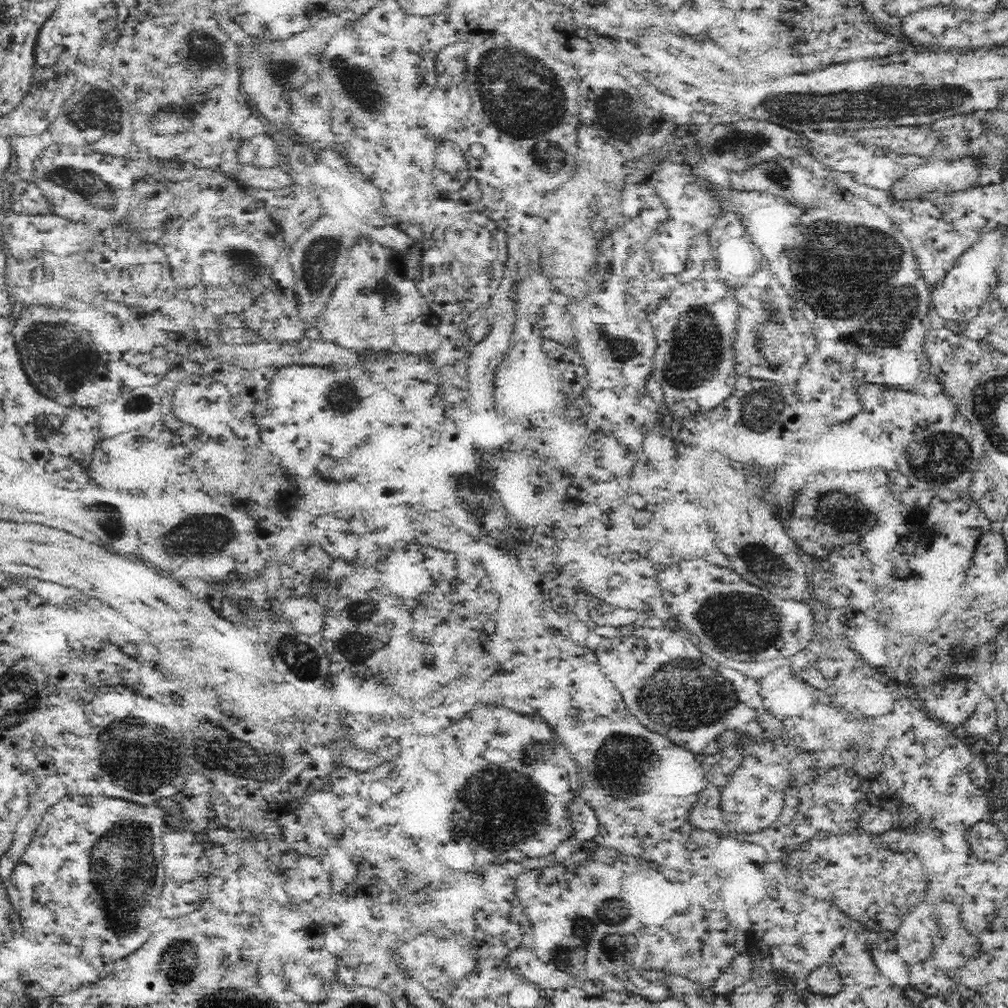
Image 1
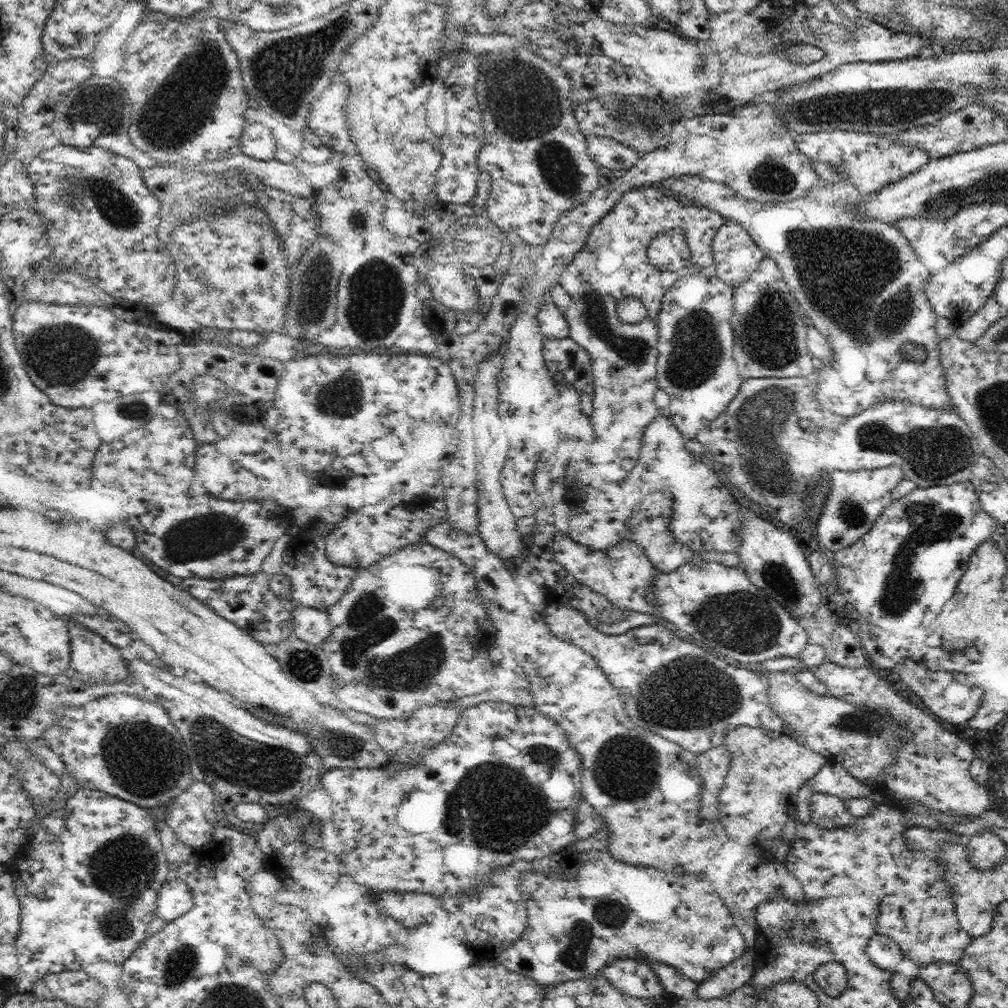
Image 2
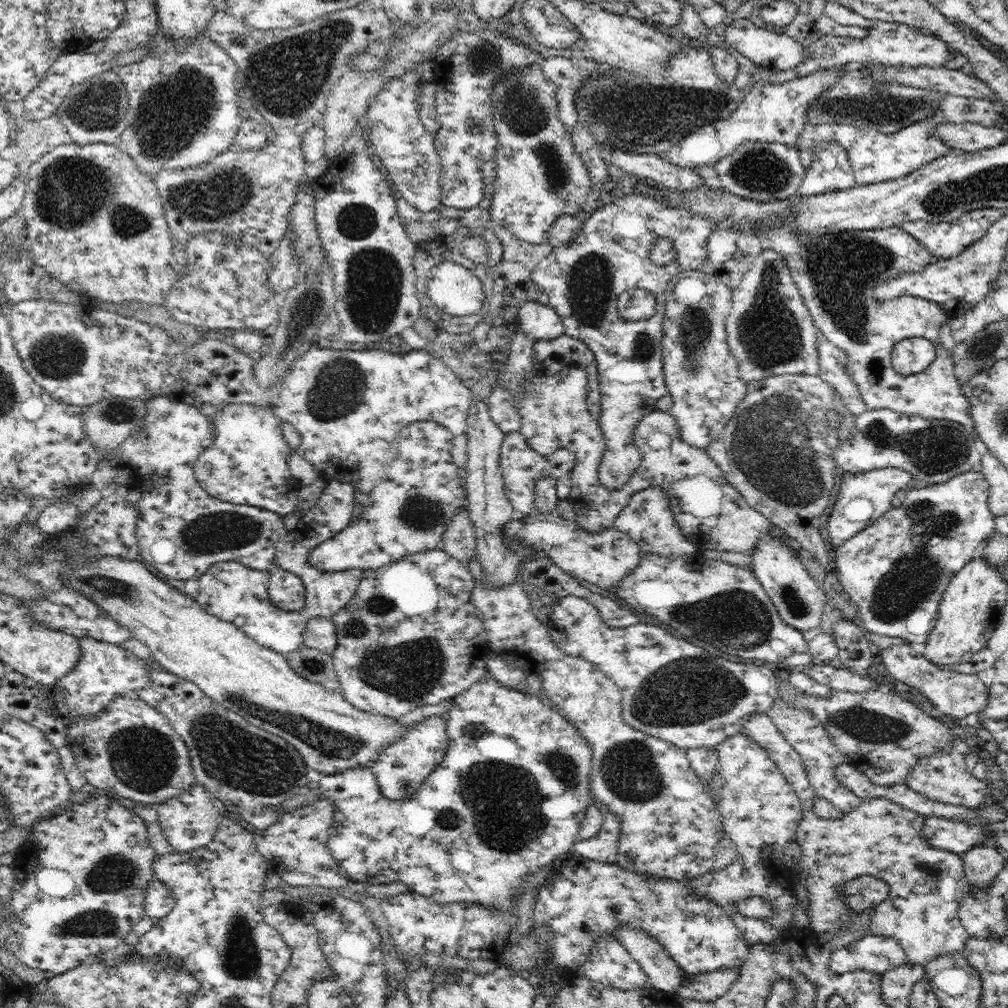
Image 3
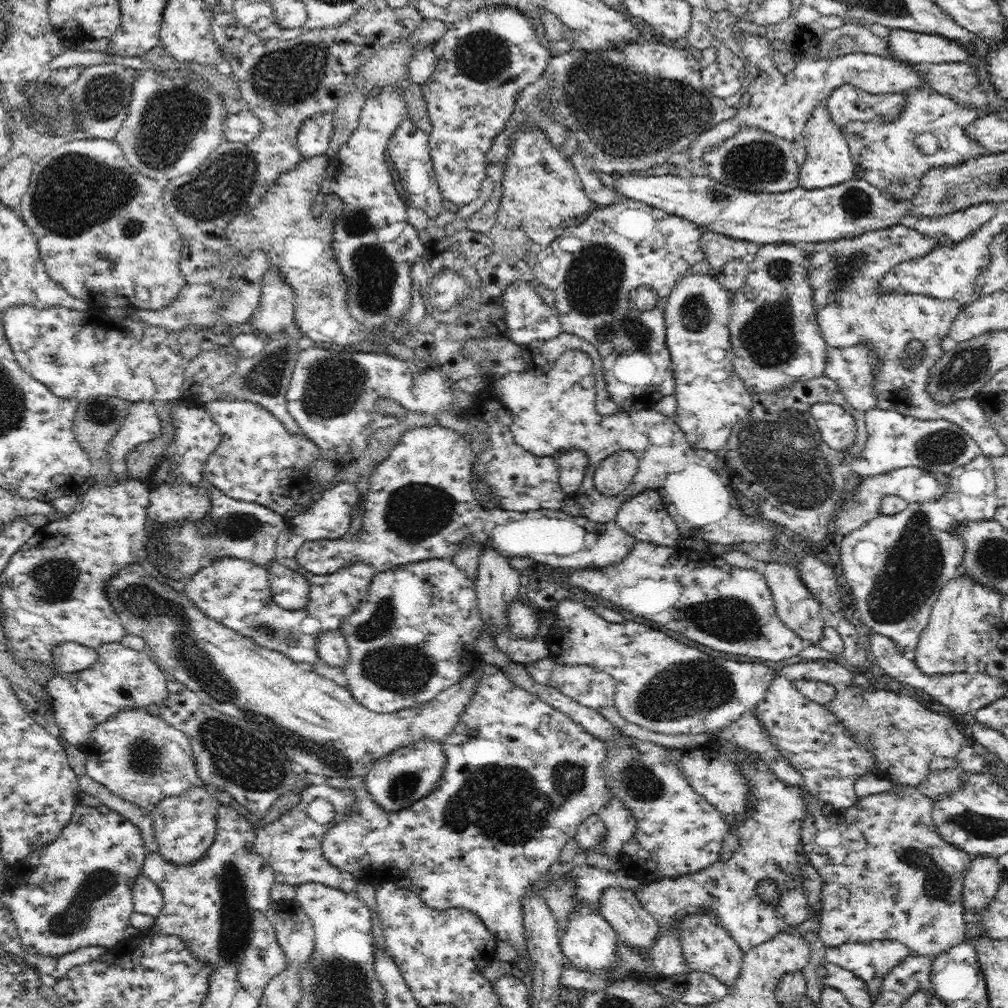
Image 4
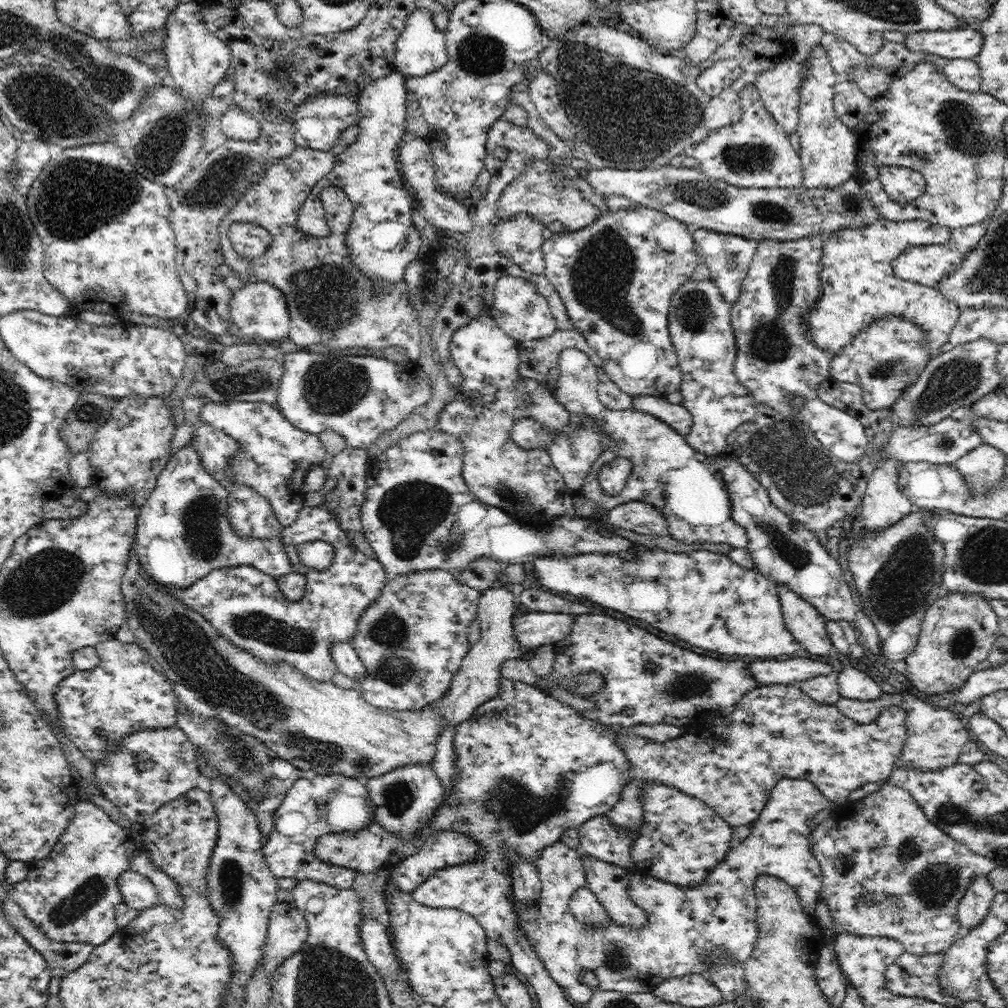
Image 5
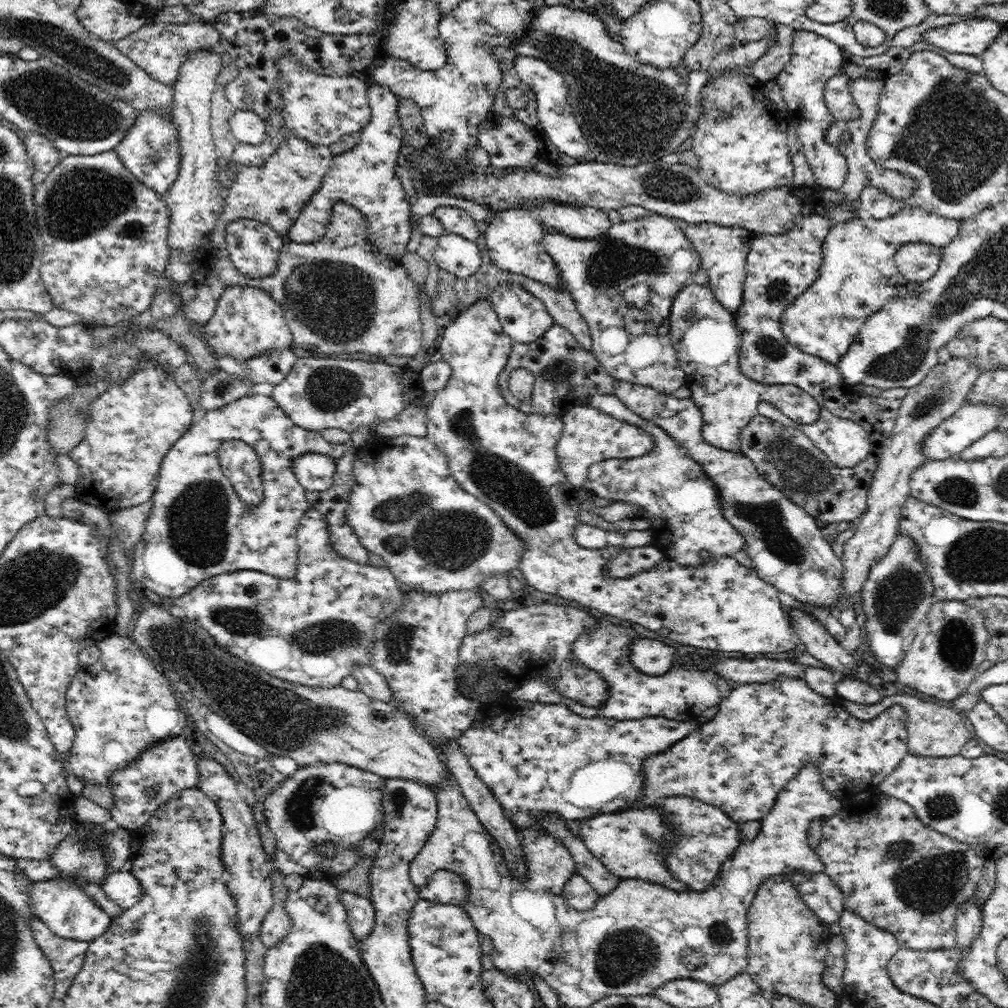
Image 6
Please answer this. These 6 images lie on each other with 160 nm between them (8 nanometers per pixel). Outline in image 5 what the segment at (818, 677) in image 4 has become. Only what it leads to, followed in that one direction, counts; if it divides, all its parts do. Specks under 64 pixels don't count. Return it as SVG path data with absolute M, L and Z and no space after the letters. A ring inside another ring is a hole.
M795 657L787 660L758 659L748 664L749 672L758 685L800 684L816 676L837 674L830 664L810 658Z

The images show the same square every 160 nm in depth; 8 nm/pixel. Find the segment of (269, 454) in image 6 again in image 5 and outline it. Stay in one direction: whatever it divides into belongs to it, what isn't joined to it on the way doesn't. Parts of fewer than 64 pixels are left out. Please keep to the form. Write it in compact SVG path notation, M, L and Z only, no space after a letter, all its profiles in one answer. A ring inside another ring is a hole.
M208 401L201 408L199 419L239 442L240 448L231 464L232 468L227 470L231 481L249 486L268 499L281 529L296 522L307 493L304 490L306 474L316 464L330 461L318 435L296 428L277 407L260 401ZM192 444L178 448L178 452L174 453L175 455L158 475L154 490L150 492L146 502L138 508L134 553L138 555L141 566L153 583L158 583L172 593L178 593L204 578L211 570L222 567L250 565L275 578L294 572L288 553L284 550L281 534L276 538L264 540L251 536L241 538L233 532L228 520L227 490L214 480L214 476L206 472Z

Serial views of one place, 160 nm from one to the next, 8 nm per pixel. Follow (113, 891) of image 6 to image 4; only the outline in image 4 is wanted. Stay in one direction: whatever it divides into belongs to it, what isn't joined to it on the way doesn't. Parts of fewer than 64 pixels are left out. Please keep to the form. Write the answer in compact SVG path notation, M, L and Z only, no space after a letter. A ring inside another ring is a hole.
M140 874L136 877L134 884L131 886L131 891L134 910L157 917L162 908L164 908L160 888L146 875Z

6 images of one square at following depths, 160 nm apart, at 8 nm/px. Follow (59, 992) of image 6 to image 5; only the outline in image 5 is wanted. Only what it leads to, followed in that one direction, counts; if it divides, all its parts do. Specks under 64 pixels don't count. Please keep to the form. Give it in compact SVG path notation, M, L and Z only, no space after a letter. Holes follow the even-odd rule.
M8 894L4 899L4 916L10 921L28 945L35 948L52 968L52 978L48 985L49 993L58 995L65 974L80 968L92 954L94 946L87 943L58 943L52 941L32 921L26 918L22 907Z

